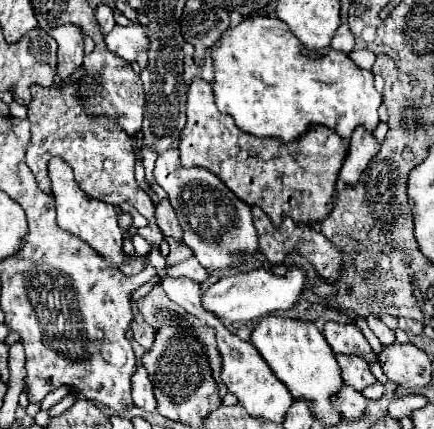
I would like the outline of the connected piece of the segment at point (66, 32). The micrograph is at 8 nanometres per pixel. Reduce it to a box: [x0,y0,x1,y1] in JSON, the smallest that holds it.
[49,24,85,80]

